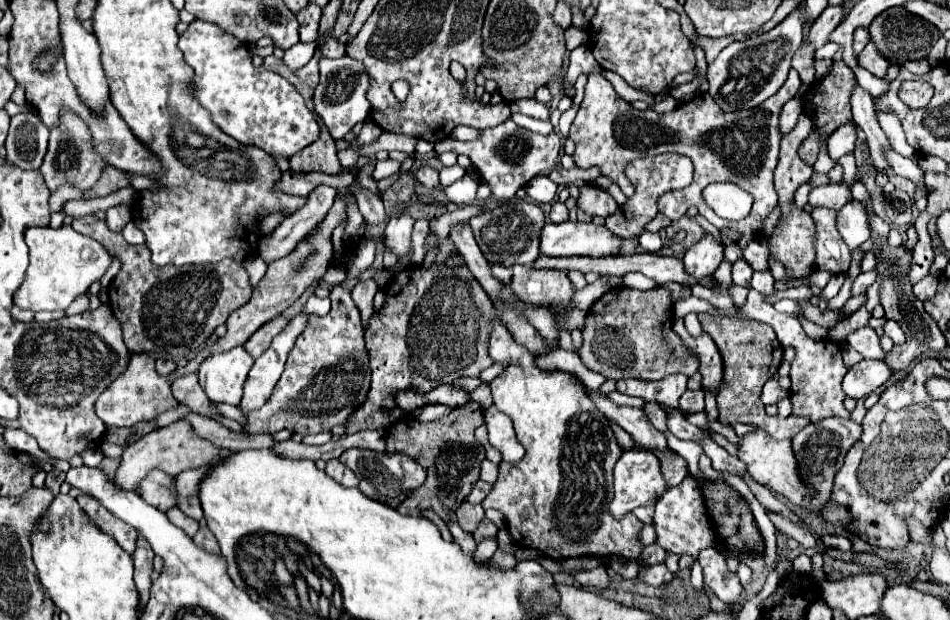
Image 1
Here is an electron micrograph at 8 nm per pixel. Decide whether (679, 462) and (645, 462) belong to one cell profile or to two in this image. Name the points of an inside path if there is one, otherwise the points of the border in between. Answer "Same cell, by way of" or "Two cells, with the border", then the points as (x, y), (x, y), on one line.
Two cells, with the border (657, 454), (658, 458), (660, 459), (660, 470), (662, 472), (662, 476), (664, 477), (664, 479), (666, 479), (666, 489)

